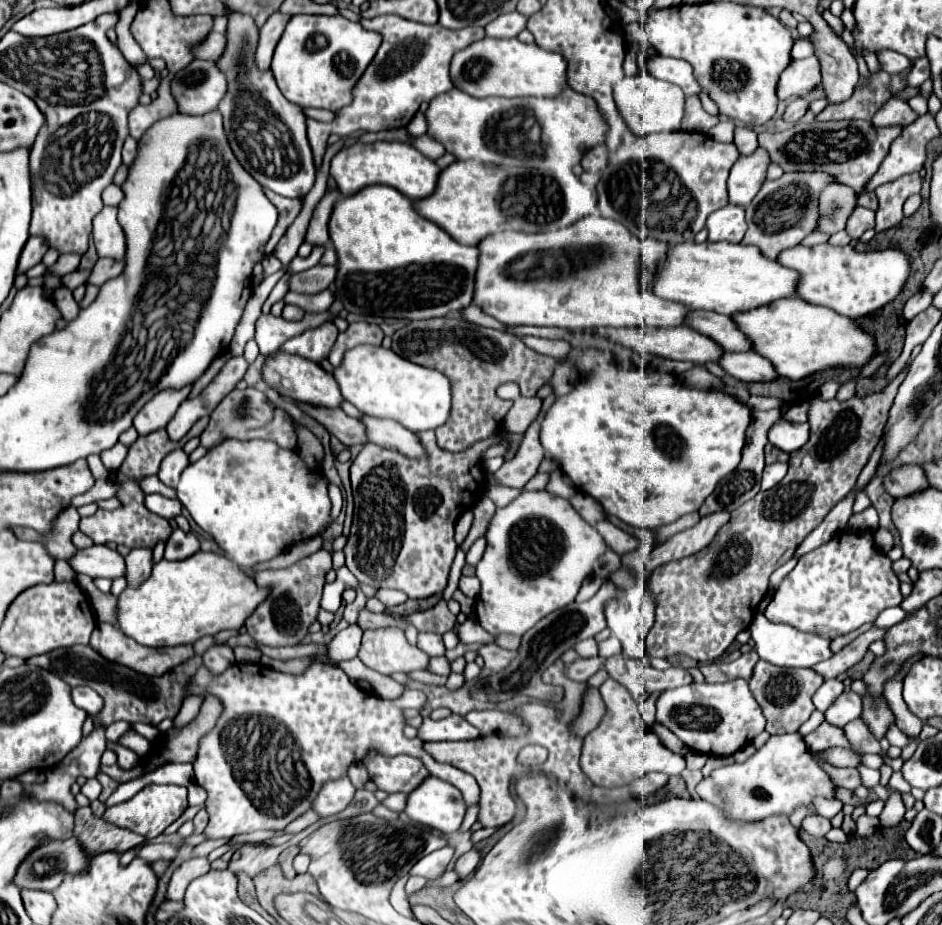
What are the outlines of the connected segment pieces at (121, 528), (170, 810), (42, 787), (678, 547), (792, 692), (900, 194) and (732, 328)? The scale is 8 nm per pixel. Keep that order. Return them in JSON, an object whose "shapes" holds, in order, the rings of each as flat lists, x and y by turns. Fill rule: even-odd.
{"shapes":[[[125,482,121,484,121,490,117,494,117,498,123,502,123,506,119,510,97,510,93,516,81,518,79,530,85,532,95,544,107,544,107,542,115,542,115,544,125,544,129,548,139,548,139,546,155,546,159,540,167,540,171,534,171,526,165,518,151,514,145,506,143,506,143,492,139,488,139,482]],[[149,784,143,790,139,790,131,800,107,808,103,818,107,818,107,822,111,822,115,826,143,834,147,840,151,840,151,838,159,836,169,824,173,824,183,814,185,808,187,808,187,788,173,786,173,784,171,786]],[[93,730,91,736,81,740,81,744,73,750,73,754,67,754,67,758,59,762,59,766,47,772,45,784,35,784,27,792,43,800,63,802,67,810,75,812,77,802,69,788,79,776,93,778,99,774,99,758,103,750,105,750,105,730]],[[713,512,713,514,703,516,693,528,677,532,669,540,665,540,657,548,653,548,653,552,651,552,646,563,646,568,652,572,665,562,687,558,687,556,703,550,705,546,711,544,711,540,719,532,719,528,723,524,727,524,727,520,729,520,729,512]],[[759,660,753,670,753,676,749,680,749,688,751,688,751,694,755,696,757,704,761,706,763,716,767,718,765,730,769,734,797,732,799,726,805,720,809,720,809,716,813,714,815,706,813,706,811,698,821,684,823,684,823,676,811,668,779,668,765,660]],[[905,174,903,178,897,178,895,182,879,186,875,190,879,198,879,208,875,212,875,230,885,230,903,218,903,202,921,190,921,176,919,174]],[[693,310,693,312,691,312,691,324,687,322,687,326,691,326,693,330,701,330,701,332,707,334,709,338,715,338,727,352,751,352,751,350,753,350,753,344,751,344,749,336,739,330,739,326,737,326,737,322,733,320,733,316,715,314,715,312,705,312,705,310]]]}

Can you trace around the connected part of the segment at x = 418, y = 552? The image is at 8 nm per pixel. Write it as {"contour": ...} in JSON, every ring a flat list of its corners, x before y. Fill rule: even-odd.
{"contour":[[427,430,421,436,423,446,427,446,427,462,411,462,401,454,391,450,383,450,381,446,367,444,359,452,359,456,351,464,351,484,353,484,353,498,355,498,355,518,351,526,351,534,347,540,345,552,345,566,353,572,359,584,369,584,373,588,397,588,403,590,409,598,431,598,441,594,447,588,449,570,455,558,457,544,453,540,453,528,457,518,471,508,481,494,487,490,487,478,481,466,481,452,497,444,501,438,495,436,491,440,477,442,471,446,467,454,447,454,437,448,435,432]]}

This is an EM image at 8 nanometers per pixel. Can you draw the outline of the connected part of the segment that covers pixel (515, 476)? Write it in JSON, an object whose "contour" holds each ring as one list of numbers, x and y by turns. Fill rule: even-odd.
{"contour":[[553,394,543,400,543,408,541,408,537,420,527,428,527,432,525,432,525,436,523,436,523,440,521,440,521,444,517,448,517,454,495,472,495,478,501,484,521,490,537,474,539,462,545,456,543,448,539,446,539,426,541,426,543,414,553,404,553,400,555,400]]}

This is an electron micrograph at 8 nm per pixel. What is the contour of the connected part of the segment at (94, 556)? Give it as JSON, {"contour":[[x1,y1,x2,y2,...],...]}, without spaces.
{"contour":[[93,546,79,550,71,560,71,568,75,572,87,574,91,578,117,578,125,574,125,560,119,552,109,550,105,546]]}

